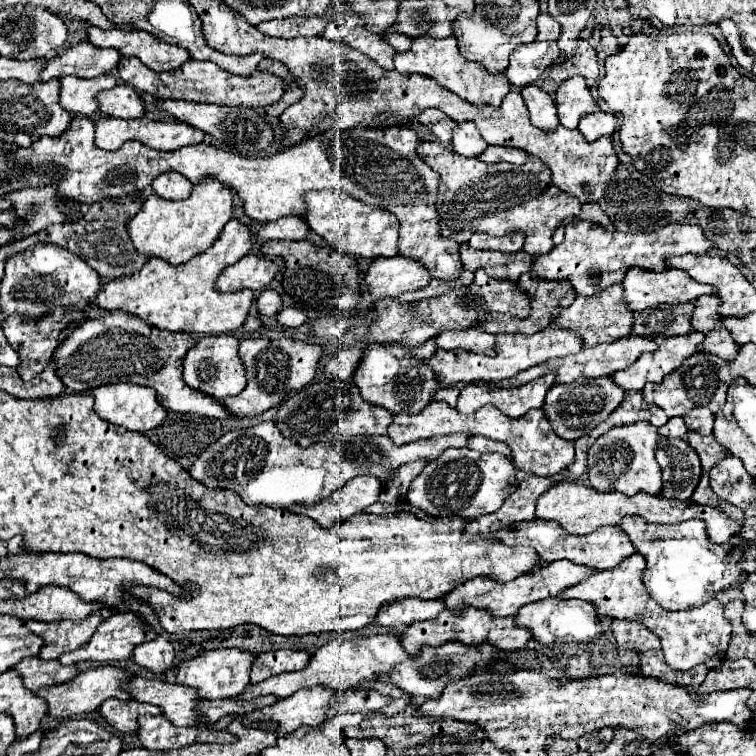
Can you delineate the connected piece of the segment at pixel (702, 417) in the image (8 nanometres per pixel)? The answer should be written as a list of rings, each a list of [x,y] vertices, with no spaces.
[[[692,408],[690,412],[684,414],[688,430],[696,430],[702,436],[712,434],[712,424],[714,424],[714,414],[708,408]]]

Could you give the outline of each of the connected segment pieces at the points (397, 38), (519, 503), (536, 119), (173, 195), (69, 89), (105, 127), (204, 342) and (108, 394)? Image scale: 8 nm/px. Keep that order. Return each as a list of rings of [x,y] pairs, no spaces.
[[[390,26],[388,30],[384,30],[382,38],[384,38],[384,42],[388,42],[390,46],[394,46],[398,52],[408,50],[410,44],[412,44],[412,40],[410,40],[408,36],[404,36],[404,34],[392,34],[392,26]]]
[[[536,474],[526,476],[516,492],[512,492],[504,506],[496,510],[496,514],[486,514],[484,518],[468,520],[466,532],[468,534],[492,534],[500,528],[508,528],[522,520],[534,520],[536,518],[536,500],[540,494],[544,494],[552,484],[556,484],[556,478],[540,478]]]
[[[526,86],[526,88],[522,88],[522,98],[530,112],[530,122],[536,128],[540,128],[544,132],[552,132],[560,126],[556,104],[548,92],[540,90],[538,86]]]
[[[168,172],[168,174],[160,174],[154,178],[152,190],[154,194],[166,200],[184,200],[192,192],[192,182],[188,182],[188,178],[184,178],[182,174]]]
[[[112,74],[106,76],[98,76],[98,78],[76,78],[76,76],[64,76],[60,78],[60,104],[64,106],[64,110],[72,112],[72,114],[82,114],[82,116],[90,116],[98,110],[96,106],[96,94],[100,90],[108,90],[112,86],[116,86],[116,78]]]
[[[102,116],[100,120],[96,120],[96,146],[98,148],[116,150],[116,148],[120,148],[120,144],[124,144],[128,140],[138,140],[138,142],[154,148],[154,150],[178,150],[182,146],[200,144],[204,140],[204,132],[200,132],[194,126],[182,124],[182,122],[154,122],[154,120],[148,120],[148,118],[116,120],[116,118]]]
[[[228,334],[198,338],[184,358],[184,380],[188,386],[214,396],[218,402],[222,402],[226,396],[242,392],[246,386],[246,378],[242,360],[238,356],[238,340]]]
[[[106,384],[106,386],[98,386],[98,388],[90,390],[88,394],[94,396],[94,400],[96,400],[94,410],[102,420],[124,426],[128,430],[148,432],[148,430],[156,428],[166,418],[164,406],[160,406],[160,402],[156,402],[156,392],[152,388],[146,388],[146,386],[138,386],[138,384]]]

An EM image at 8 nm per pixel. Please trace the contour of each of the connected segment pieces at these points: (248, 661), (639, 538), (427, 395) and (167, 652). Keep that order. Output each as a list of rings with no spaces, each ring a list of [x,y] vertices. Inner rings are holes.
[[[210,650],[202,656],[184,662],[176,670],[176,682],[184,686],[192,686],[198,690],[202,700],[222,700],[222,698],[236,698],[244,692],[244,688],[250,684],[250,666],[256,660],[254,654],[248,654],[244,650]]]
[[[628,516],[620,522],[620,528],[630,536],[636,550],[646,558],[644,586],[662,608],[690,610],[702,606],[716,592],[744,580],[744,572],[738,568],[738,560],[744,558],[744,550],[748,548],[750,540],[734,536],[726,544],[714,544],[708,538],[704,520],[660,526],[644,522],[644,518],[638,516]]]
[[[370,344],[368,350],[364,352],[364,358],[360,366],[354,372],[354,384],[360,388],[360,394],[366,402],[380,404],[392,414],[408,412],[408,414],[418,414],[428,406],[432,400],[432,394],[442,388],[442,382],[436,382],[436,376],[428,366],[424,366],[424,360],[414,356],[410,350],[402,346],[380,346],[380,344]]]
[[[158,636],[154,640],[148,640],[148,642],[142,642],[140,646],[136,646],[132,658],[136,664],[140,664],[152,672],[164,672],[174,662],[174,648],[164,636]]]

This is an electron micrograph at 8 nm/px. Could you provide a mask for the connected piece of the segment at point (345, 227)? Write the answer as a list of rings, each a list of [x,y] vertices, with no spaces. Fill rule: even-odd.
[[[308,192],[304,200],[308,204],[308,226],[340,252],[360,258],[392,256],[390,252],[398,252],[398,218],[392,212],[364,204],[344,192]]]

